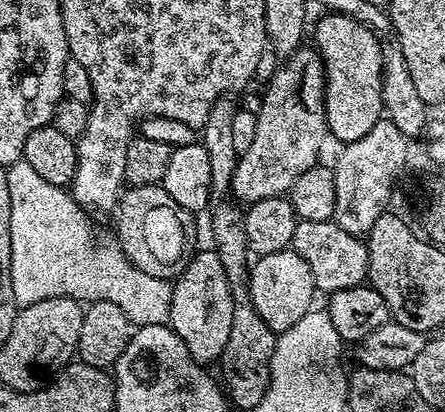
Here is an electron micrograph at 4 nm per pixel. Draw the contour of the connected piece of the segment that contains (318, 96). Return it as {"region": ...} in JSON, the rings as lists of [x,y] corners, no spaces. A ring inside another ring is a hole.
{"region":[[[303,46],[294,52],[283,64],[283,68],[278,68],[274,72],[274,77],[270,80],[270,85],[266,88],[266,93],[262,96],[262,105],[256,108],[256,138],[252,138],[252,146],[248,146],[248,150],[242,152],[238,157],[238,165],[236,166],[236,174],[232,174],[232,186],[230,191],[233,199],[239,205],[249,206],[260,202],[264,198],[272,198],[273,196],[281,196],[289,193],[292,182],[296,182],[296,178],[300,178],[300,174],[304,174],[304,170],[308,170],[313,164],[319,163],[322,152],[322,143],[328,140],[328,129],[326,127],[326,63],[322,60],[322,55],[313,47]]]}

